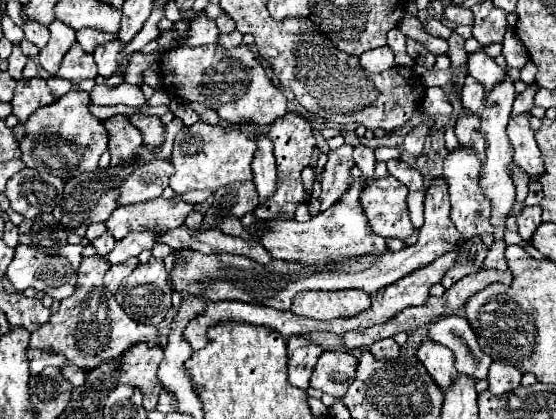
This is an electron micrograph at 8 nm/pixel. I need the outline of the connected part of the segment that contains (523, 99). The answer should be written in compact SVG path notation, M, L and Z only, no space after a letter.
M533 81L531 85L527 85L527 89L523 93L519 93L515 97L515 105L513 105L513 115L521 115L521 113L529 113L533 109L533 97L539 91L539 85Z

